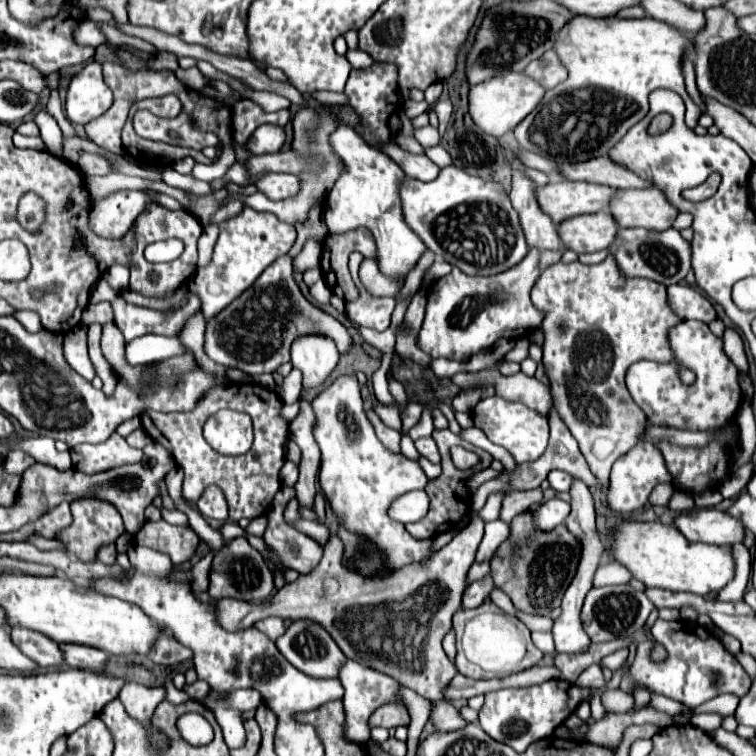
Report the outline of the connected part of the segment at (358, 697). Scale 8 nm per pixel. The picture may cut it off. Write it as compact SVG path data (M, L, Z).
M346 659L346 663L340 667L338 679L342 681L342 685L346 685L346 693L344 693L344 709L346 709L346 725L348 725L346 727L346 736L356 743L365 745L370 739L371 730L368 726L370 715L382 703L398 701L396 699L398 683L392 677L388 677L388 675L384 675L380 671L374 671L370 667L362 667L354 659Z

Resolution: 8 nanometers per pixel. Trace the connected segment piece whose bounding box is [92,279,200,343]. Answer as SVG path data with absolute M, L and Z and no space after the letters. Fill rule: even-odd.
M98 279L96 285L92 287L92 293L94 293L94 301L110 301L110 305L114 309L114 323L122 331L122 335L126 335L126 343L130 343L136 337L142 337L146 333L178 337L180 331L186 327L186 323L200 311L200 299L196 295L188 295L186 303L176 311L156 311L156 309L146 309L146 307L126 303L126 299L120 295L120 291L112 289L106 279Z

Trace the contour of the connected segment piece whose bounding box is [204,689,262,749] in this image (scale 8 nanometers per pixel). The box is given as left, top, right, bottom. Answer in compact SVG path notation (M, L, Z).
M238 689L238 691L226 693L222 699L204 701L204 705L214 713L214 717L224 733L224 741L230 749L242 747L246 741L242 713L256 709L260 703L262 703L262 697L254 689Z

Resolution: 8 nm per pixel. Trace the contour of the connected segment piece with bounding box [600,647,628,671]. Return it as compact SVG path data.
M622 647L622 649L618 649L618 651L614 651L612 655L608 655L608 657L604 657L602 659L602 663L600 665L606 665L608 669L618 669L618 667L622 667L624 665L624 661L626 661L626 657L628 657L628 649L626 647Z

